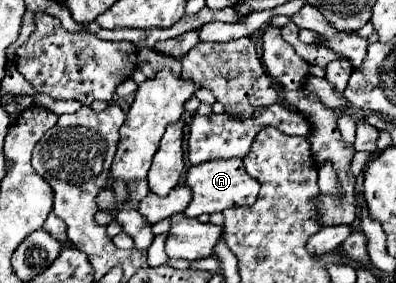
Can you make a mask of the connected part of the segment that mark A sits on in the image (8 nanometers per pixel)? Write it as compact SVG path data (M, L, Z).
M215 159L207 161L203 165L195 165L187 171L185 185L191 189L193 199L183 211L185 217L199 217L203 213L217 213L225 211L229 207L241 207L241 205L253 205L259 193L259 183L247 175L241 159Z

